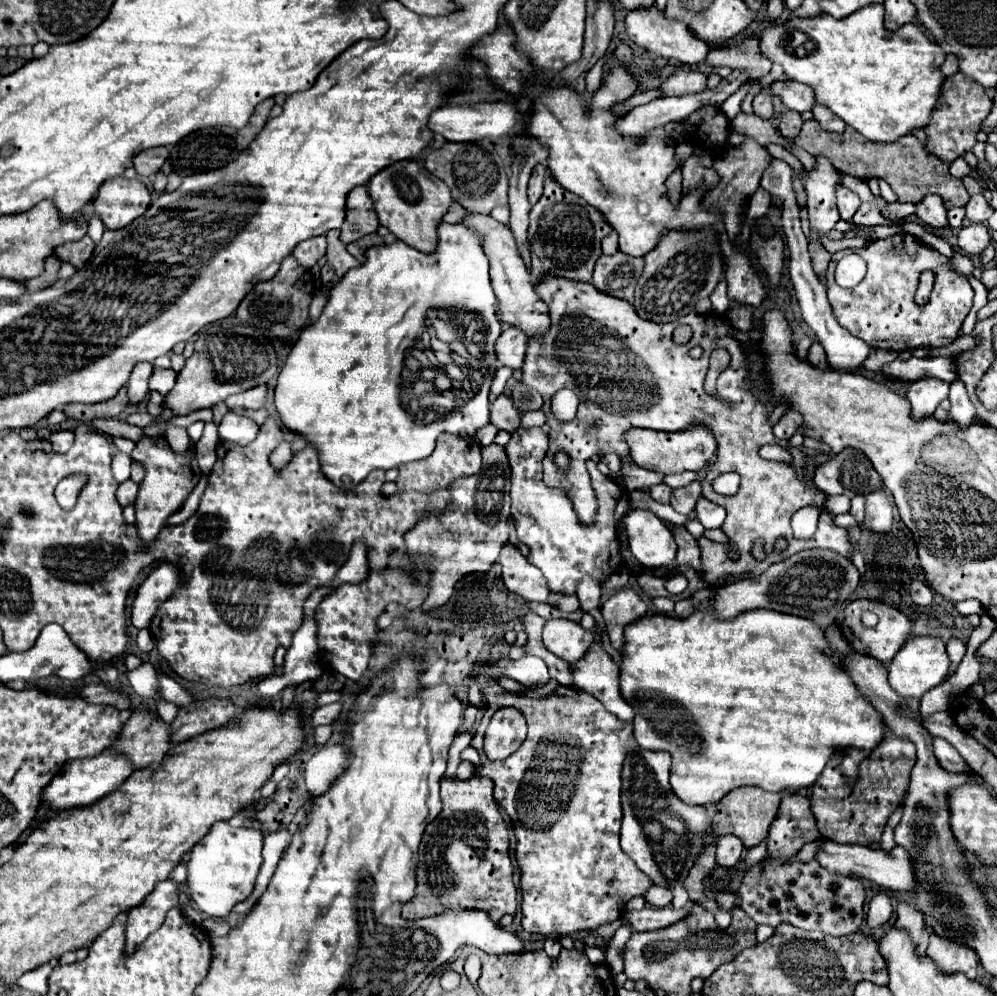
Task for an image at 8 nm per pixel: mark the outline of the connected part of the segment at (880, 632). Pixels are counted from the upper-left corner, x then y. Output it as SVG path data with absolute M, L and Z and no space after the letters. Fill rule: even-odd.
M854 600L844 610L844 620L840 624L840 630L844 632L844 638L852 644L852 648L856 652L872 656L872 658L880 660L886 666L896 656L896 652L904 646L904 642L910 638L910 634L912 634L912 622L910 622L910 618L906 614L902 614L900 610L896 610L894 606L880 604L880 602L870 602L870 600ZM866 610L878 614L878 618L880 618L874 628L866 628L860 622L860 618L862 618L862 614Z

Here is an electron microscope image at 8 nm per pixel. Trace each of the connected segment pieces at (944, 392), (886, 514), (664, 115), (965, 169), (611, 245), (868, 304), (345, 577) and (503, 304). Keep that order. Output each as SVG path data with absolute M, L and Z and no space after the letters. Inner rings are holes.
M926 376L926 380L916 380L912 382L908 390L908 400L912 402L912 414L916 418L930 416L934 414L936 406L948 398L948 382L936 380L934 376Z
M884 490L870 492L866 498L866 520L864 526L872 532L888 532L892 528L892 504Z
M732 70L730 76L724 78L724 80L720 82L720 86L714 88L714 90L706 88L704 92L698 92L698 94L672 96L672 98L658 98L658 100L652 100L650 104L632 108L632 112L628 112L628 116L624 116L624 118L616 124L616 128L618 128L624 136L642 136L642 134L654 130L654 128L658 128L658 126L664 126L664 124L672 122L672 120L686 118L686 116L690 116L692 112L700 110L702 106L714 106L714 108L720 108L720 106L726 102L726 98L730 98L730 96L732 96L742 84L746 84L748 80L750 80L750 76L748 76L746 72L742 72L742 70Z
M960 156L960 158L956 158L952 164L950 164L950 172L952 172L952 176L956 176L956 178L964 178L964 176L970 176L970 172L972 172L972 168L966 164L966 160Z
M612 230L612 232L610 232L608 236L604 236L604 240L602 240L602 252L608 254L608 256L612 256L616 250L618 250L618 234Z
M890 236L870 242L860 250L848 250L862 256L868 264L868 272L864 280L852 288L840 288L834 277L835 263L831 261L826 273L827 297L832 304L834 316L842 328L846 328L852 336L864 340L870 348L882 348L890 352L904 352L914 348L940 348L952 344L960 334L960 326L964 316L972 308L974 290L966 278L972 272L972 262L968 256L956 254L954 256L954 272L948 264L948 258L942 256L938 250L920 244L914 236ZM930 268L936 274L934 290L930 302L926 306L914 304L914 292L918 288L920 274Z
M356 540L352 544L352 552L348 554L346 564L336 574L336 584L360 584L360 580L368 578L368 544L364 540Z
M470 214L464 220L464 224L476 228L484 236L484 252L490 258L490 280L492 280L494 294L498 298L500 320L512 324L514 328L520 328L528 338L532 338L536 334L544 334L550 324L548 306L534 292L534 280L522 260L522 256L518 254L510 228L506 224L500 224L492 216L484 216L484 214Z

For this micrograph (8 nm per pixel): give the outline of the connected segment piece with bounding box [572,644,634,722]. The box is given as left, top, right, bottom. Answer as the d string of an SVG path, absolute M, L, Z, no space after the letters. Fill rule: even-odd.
M592 644L588 654L572 664L574 688L582 690L604 704L608 712L612 712L622 722L634 720L634 710L620 694L620 668L610 660L604 652L602 644Z

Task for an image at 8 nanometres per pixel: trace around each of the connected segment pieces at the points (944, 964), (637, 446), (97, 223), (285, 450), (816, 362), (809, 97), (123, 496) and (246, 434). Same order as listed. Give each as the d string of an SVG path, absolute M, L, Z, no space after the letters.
M934 936L930 938L930 946L926 952L934 964L940 968L940 972L944 974L954 974L954 972L962 972L966 974L970 980L976 978L976 970L978 970L978 956L976 952L972 952L970 948L956 944L952 940Z
M694 426L686 432L654 432L648 428L630 428L624 438L630 446L630 456L634 458L634 462L640 468L654 470L660 474L674 474L684 470L698 472L712 460L716 452L716 440L712 432L708 432L708 428L704 426Z
M92 216L90 218L90 226L88 226L88 236L98 242L102 238L102 232L104 232L104 222L98 218L98 216Z
M288 442L278 444L276 450L272 452L272 458L270 458L270 462L272 462L274 468L284 468L290 460L292 460L292 450L290 450L290 444Z
M818 342L812 344L812 348L810 348L810 352L808 352L808 362L810 362L814 368L818 368L818 370L826 370L826 368L828 368L826 352L824 352L822 344L818 344Z
M774 82L770 86L770 92L780 96L784 106L788 106L790 110L796 110L800 114L806 110L812 110L816 104L812 88L808 88L800 82Z
M126 480L126 482L122 482L122 484L118 486L118 490L116 490L116 500L118 500L118 504L120 504L122 508L126 508L126 506L134 504L136 494L138 494L138 484L132 482L132 480Z
M228 412L222 418L222 422L218 424L218 434L224 440L236 442L240 446L248 446L258 434L258 424L254 420L250 420L248 416Z

